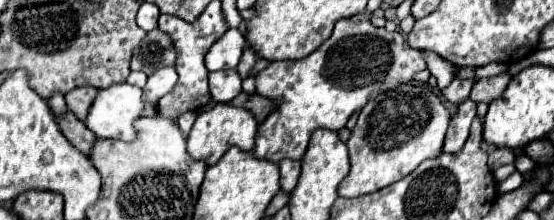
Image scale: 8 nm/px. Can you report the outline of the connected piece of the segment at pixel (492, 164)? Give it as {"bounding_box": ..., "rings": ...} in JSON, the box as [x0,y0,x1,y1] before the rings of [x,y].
{"bounding_box":[488,149,516,171],"rings":[[[496,149],[488,155],[488,167],[494,171],[502,165],[508,165],[508,163],[514,163],[516,161],[516,155],[510,151],[510,149]]]}

